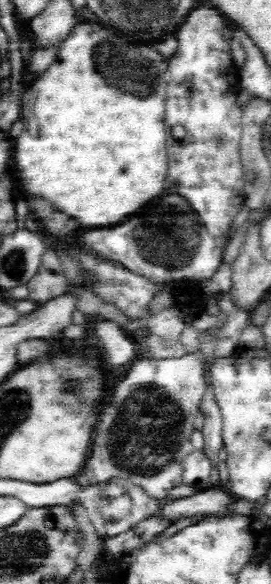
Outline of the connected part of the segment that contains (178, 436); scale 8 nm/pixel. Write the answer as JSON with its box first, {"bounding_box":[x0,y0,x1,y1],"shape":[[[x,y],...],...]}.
{"bounding_box":[84,353,209,500],"shape":[[[202,353],[135,361],[95,425],[93,447],[84,465],[88,483],[110,483],[121,477],[140,485],[158,500],[183,484],[183,461],[194,451],[190,439],[193,423],[201,414],[199,403],[208,389],[207,371],[209,366]]]}

